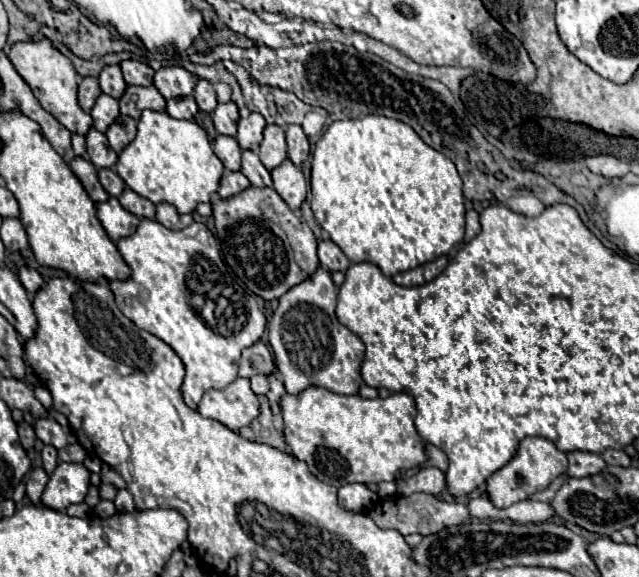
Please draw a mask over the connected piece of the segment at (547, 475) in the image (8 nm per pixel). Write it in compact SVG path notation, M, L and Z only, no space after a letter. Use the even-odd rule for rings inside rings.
M531 436L531 438L521 440L519 450L509 464L505 464L501 470L489 476L487 496L495 508L509 508L515 502L529 500L535 492L545 490L557 476L565 472L567 472L567 456L561 450L557 450L557 446L551 440Z

